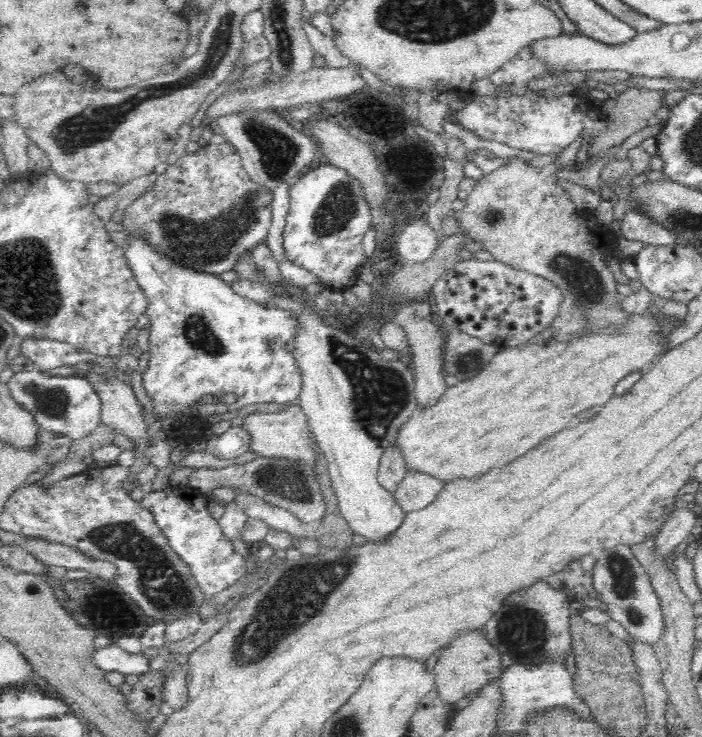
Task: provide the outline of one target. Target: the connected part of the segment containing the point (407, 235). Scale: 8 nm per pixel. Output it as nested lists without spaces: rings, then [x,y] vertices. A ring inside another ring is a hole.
[[[423,213],[406,224],[395,246],[402,263],[420,264],[434,256],[439,247],[438,244],[440,244],[440,238],[436,236],[432,224]]]

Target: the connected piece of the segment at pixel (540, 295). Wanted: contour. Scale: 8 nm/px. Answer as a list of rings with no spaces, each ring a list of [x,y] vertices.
[[[473,258],[456,262],[456,266],[452,266],[446,274],[440,276],[432,290],[436,308],[438,308],[436,313],[444,321],[445,326],[480,338],[485,344],[499,349],[528,344],[546,336],[550,326],[560,315],[562,302],[564,302],[561,288],[554,284],[554,281],[494,259],[482,261]]]

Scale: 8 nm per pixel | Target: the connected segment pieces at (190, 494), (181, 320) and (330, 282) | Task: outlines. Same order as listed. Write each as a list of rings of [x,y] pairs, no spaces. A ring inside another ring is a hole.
[[[165,485],[155,487],[152,492],[144,494],[141,503],[144,507],[150,509],[154,513],[156,523],[162,529],[162,532],[168,537],[168,542],[172,549],[176,551],[177,555],[182,557],[184,562],[190,565],[192,575],[196,577],[196,581],[200,588],[208,596],[218,594],[236,584],[240,578],[246,576],[247,564],[246,557],[243,557],[234,550],[234,546],[230,539],[223,533],[219,520],[216,520],[210,510],[208,510],[208,503],[210,498],[202,491],[193,489],[190,485],[186,486],[170,486]]]
[[[129,235],[127,239],[126,259],[146,295],[146,314],[151,321],[148,368],[143,374],[143,386],[152,401],[154,415],[159,420],[176,422],[176,427],[171,431],[172,437],[180,442],[186,440],[187,444],[193,440],[207,440],[201,432],[211,431],[206,420],[208,416],[220,416],[252,404],[286,404],[298,401],[303,392],[303,372],[295,356],[297,337],[301,332],[297,314],[280,308],[266,308],[252,302],[234,292],[230,284],[220,277],[174,264],[169,258],[158,254],[143,239]],[[228,394],[234,394],[238,400],[232,404],[200,403],[200,398],[208,395],[218,399]]]
[[[316,164],[289,188],[289,209],[282,234],[286,258],[306,268],[327,288],[344,291],[364,266],[364,234],[373,228],[371,208],[360,181],[334,165]]]

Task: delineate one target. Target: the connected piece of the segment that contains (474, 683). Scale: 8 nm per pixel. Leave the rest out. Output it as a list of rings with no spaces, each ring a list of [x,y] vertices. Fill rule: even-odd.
[[[485,626],[464,629],[438,651],[435,686],[442,699],[458,709],[468,694],[482,689],[491,679],[500,678],[503,667],[500,649],[486,636]]]

